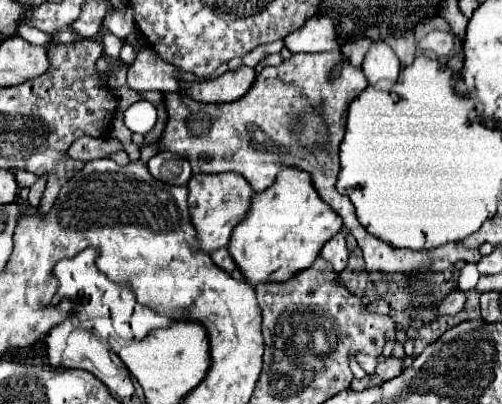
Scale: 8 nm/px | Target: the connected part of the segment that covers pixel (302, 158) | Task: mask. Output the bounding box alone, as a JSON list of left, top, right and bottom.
[157,52,481,276]

